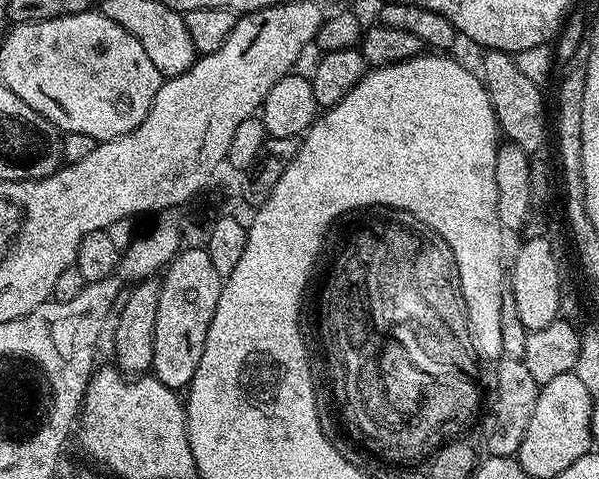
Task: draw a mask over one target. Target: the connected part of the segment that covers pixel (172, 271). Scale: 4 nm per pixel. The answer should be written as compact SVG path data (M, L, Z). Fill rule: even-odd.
M203 246L181 250L180 254L168 264L159 280L160 296L158 297L158 317L154 321L154 357L151 374L162 385L173 389L187 388L194 373L198 369L198 361L202 361L202 349L206 345L206 333L210 329L210 321L214 317L214 309L218 309L218 297L222 286L222 277L218 269L210 262L207 250Z

